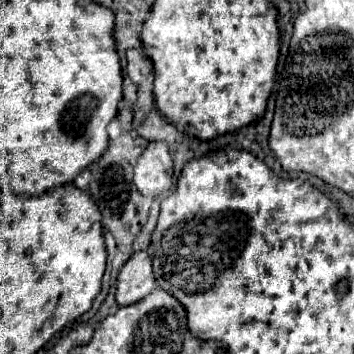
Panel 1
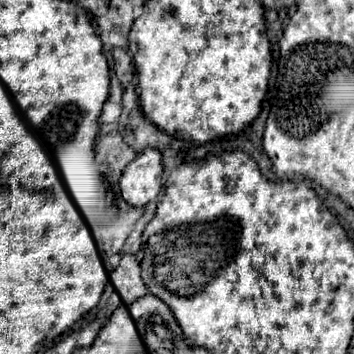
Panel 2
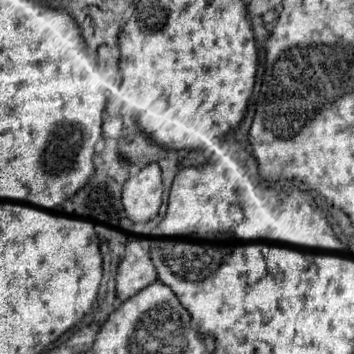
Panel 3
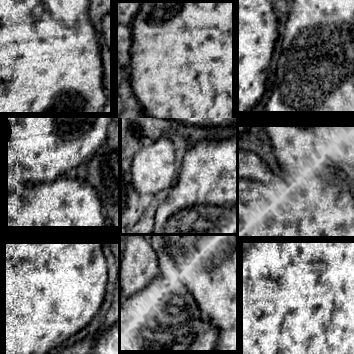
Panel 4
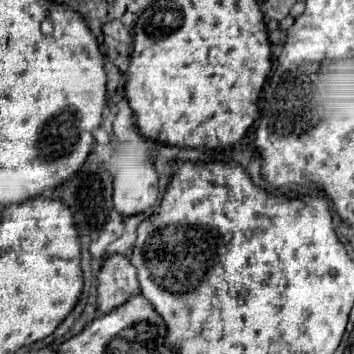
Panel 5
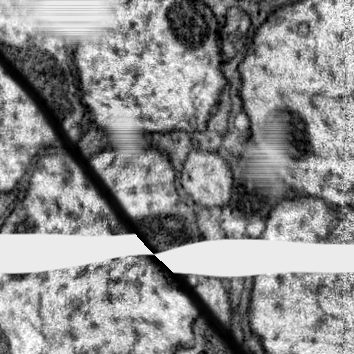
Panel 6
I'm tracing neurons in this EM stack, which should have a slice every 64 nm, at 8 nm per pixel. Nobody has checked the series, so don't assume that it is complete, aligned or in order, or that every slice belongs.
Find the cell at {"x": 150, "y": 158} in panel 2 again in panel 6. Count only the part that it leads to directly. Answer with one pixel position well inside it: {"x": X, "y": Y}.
{"x": 206, "y": 177}

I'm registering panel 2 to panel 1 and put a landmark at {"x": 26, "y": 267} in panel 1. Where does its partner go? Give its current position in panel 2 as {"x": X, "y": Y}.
{"x": 30, "y": 265}

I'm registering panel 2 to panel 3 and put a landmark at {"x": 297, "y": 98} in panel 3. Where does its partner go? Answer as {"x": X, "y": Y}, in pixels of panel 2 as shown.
{"x": 309, "y": 98}

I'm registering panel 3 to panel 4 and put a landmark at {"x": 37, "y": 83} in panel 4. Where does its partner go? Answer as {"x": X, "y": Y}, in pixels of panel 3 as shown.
{"x": 34, "y": 119}

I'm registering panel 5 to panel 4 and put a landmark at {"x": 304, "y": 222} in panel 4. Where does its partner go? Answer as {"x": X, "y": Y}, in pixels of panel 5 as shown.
{"x": 281, "y": 241}

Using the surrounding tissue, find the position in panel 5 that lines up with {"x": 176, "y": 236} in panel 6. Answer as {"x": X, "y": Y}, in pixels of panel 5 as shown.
{"x": 156, "y": 244}

